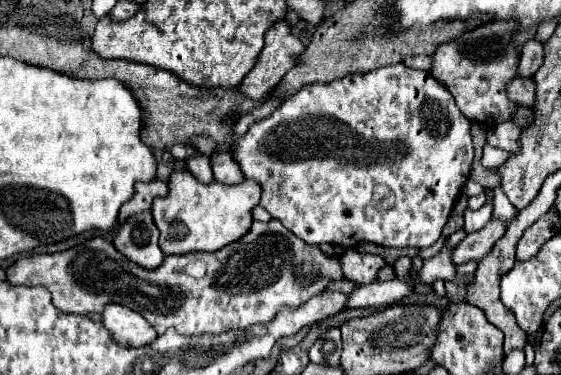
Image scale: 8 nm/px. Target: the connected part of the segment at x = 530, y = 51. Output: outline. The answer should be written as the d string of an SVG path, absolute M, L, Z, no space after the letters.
M528 39L522 47L522 59L520 59L520 77L534 77L534 73L540 69L544 63L544 53L542 53L542 41Z

